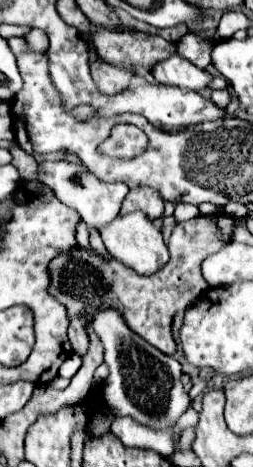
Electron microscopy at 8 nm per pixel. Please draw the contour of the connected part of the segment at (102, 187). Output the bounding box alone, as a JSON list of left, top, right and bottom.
[39,160,129,228]

